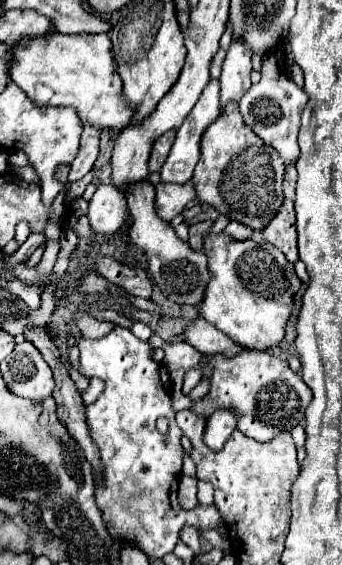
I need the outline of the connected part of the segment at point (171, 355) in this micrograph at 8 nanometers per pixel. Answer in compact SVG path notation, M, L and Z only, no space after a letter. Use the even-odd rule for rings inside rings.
M153 334L148 340L153 349L164 349L164 365L166 369L172 373L172 371L188 371L188 369L194 369L194 367L200 367L204 355L194 349L192 345L180 341L180 343L165 343L158 335Z

